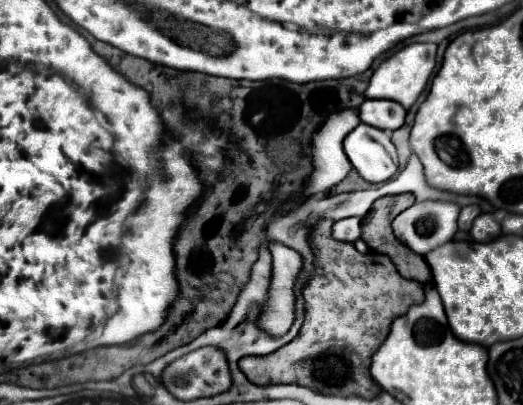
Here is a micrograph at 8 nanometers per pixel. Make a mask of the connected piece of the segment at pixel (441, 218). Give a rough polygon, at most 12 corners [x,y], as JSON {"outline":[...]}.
{"outline":[[416,202],[392,230],[424,256],[454,238],[460,208]]}

